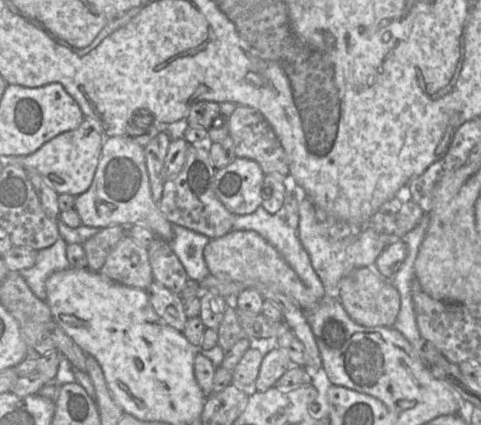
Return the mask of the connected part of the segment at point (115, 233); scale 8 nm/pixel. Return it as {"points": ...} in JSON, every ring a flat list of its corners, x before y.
{"points":[[111,225,103,228,82,245,87,256,87,269,94,272,100,271,107,256,128,233,127,228,121,225]]}

